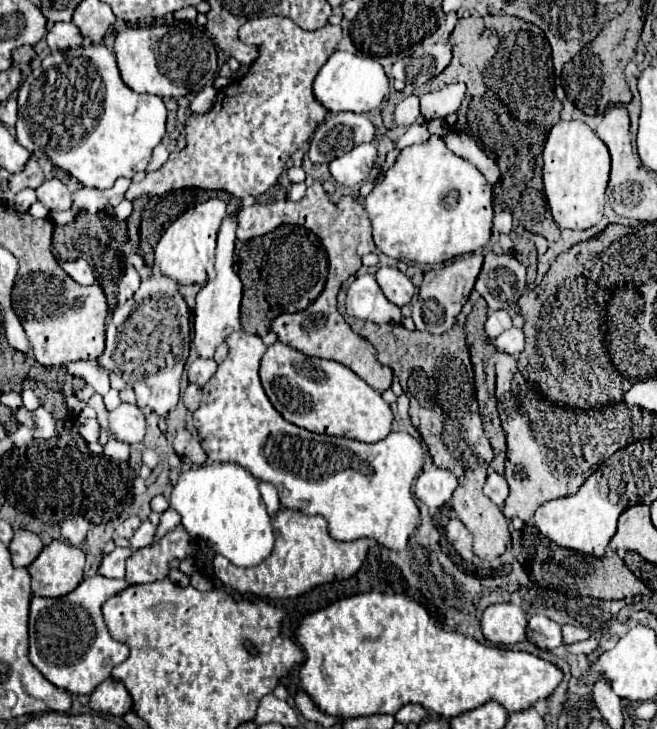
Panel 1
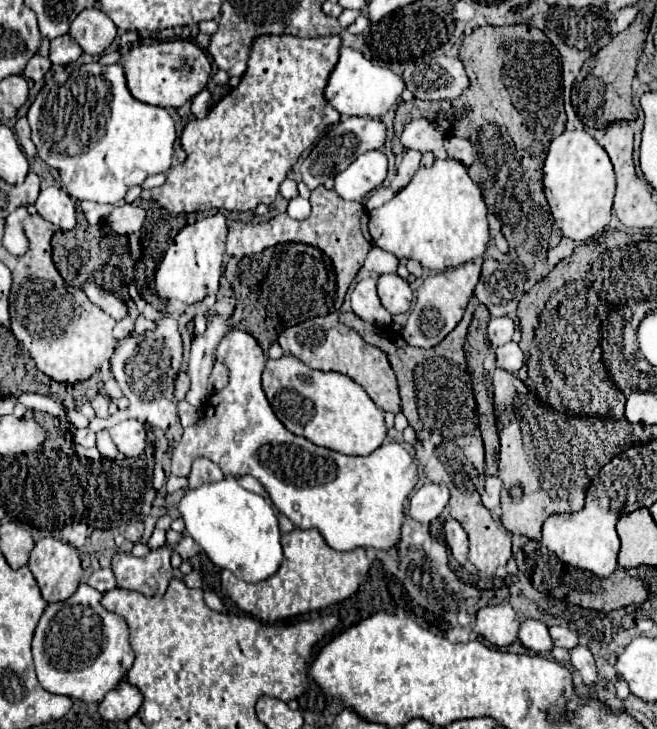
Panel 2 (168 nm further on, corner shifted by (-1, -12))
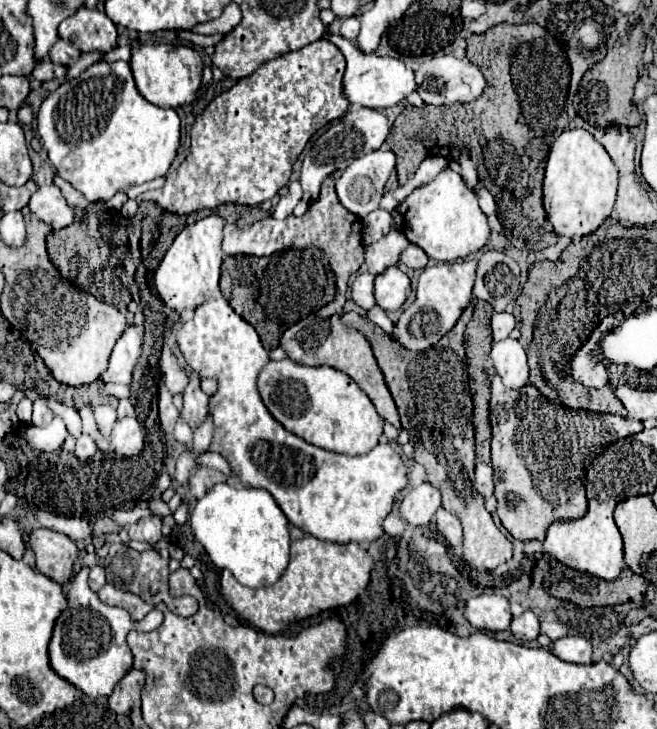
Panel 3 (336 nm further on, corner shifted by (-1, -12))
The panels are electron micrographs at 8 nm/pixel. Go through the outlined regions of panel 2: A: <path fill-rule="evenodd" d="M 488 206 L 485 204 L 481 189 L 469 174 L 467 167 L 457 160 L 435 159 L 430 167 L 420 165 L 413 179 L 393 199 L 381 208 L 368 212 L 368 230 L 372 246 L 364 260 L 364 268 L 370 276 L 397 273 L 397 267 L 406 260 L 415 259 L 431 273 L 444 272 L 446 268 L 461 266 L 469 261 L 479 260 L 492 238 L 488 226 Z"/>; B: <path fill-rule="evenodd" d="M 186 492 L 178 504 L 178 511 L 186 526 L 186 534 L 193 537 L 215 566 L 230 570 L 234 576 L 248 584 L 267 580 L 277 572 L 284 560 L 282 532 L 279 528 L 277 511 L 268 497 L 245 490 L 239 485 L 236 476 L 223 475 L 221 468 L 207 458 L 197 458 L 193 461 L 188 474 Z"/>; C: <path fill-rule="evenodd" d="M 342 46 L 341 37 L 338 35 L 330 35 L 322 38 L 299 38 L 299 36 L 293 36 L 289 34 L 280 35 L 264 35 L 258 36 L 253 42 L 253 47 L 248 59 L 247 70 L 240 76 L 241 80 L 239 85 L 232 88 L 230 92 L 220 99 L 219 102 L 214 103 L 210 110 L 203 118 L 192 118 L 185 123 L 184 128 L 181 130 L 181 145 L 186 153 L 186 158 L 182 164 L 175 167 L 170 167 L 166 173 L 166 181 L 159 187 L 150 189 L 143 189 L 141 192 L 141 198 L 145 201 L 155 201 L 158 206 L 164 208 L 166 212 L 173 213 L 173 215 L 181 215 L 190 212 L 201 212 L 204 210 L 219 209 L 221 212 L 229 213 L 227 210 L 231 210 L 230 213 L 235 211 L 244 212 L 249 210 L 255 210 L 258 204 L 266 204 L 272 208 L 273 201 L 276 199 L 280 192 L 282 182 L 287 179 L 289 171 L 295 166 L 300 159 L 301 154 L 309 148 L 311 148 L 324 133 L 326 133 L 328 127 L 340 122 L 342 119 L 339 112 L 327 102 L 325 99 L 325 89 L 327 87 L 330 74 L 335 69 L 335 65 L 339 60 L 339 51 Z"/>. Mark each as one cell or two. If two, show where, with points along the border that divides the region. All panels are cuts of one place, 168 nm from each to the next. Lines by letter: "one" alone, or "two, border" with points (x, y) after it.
A: two, border (374, 246), (378, 245), (387, 249), (403, 261)
B: two, border (224, 476), (218, 481), (205, 483), (194, 489), (187, 490)
C: one

